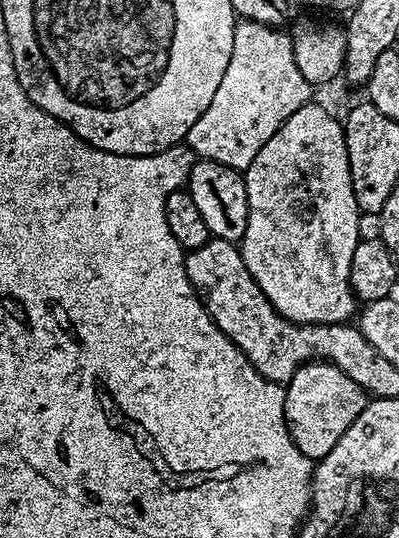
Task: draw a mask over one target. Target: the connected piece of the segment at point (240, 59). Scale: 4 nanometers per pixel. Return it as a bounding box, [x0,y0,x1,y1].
[185,19,312,170]

